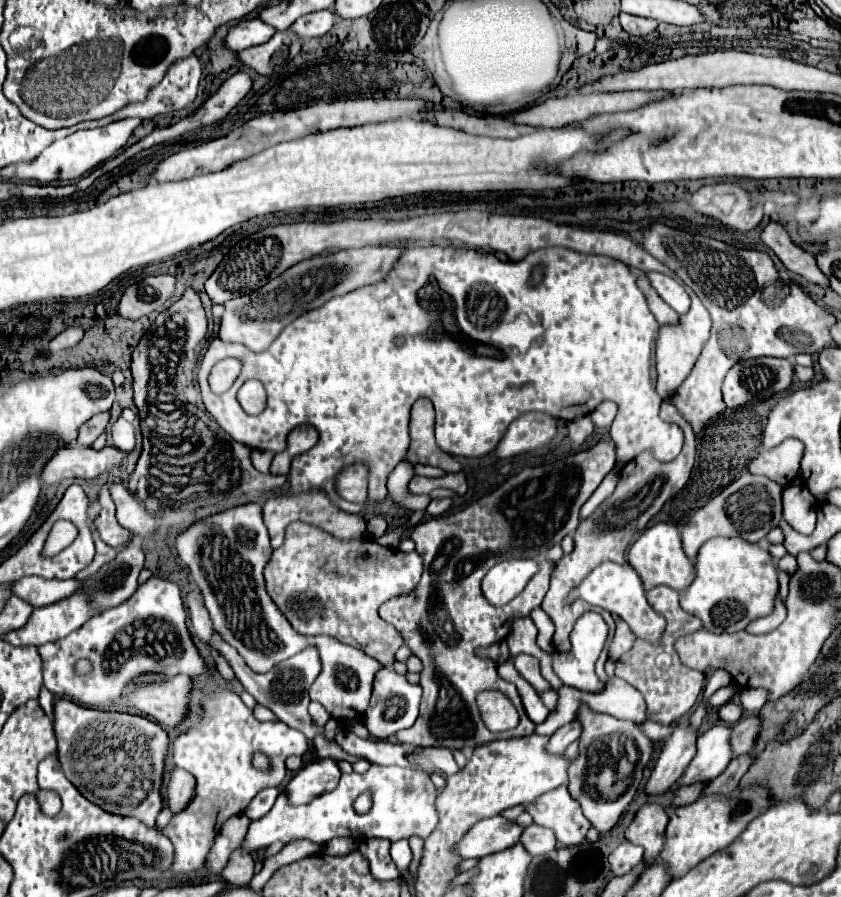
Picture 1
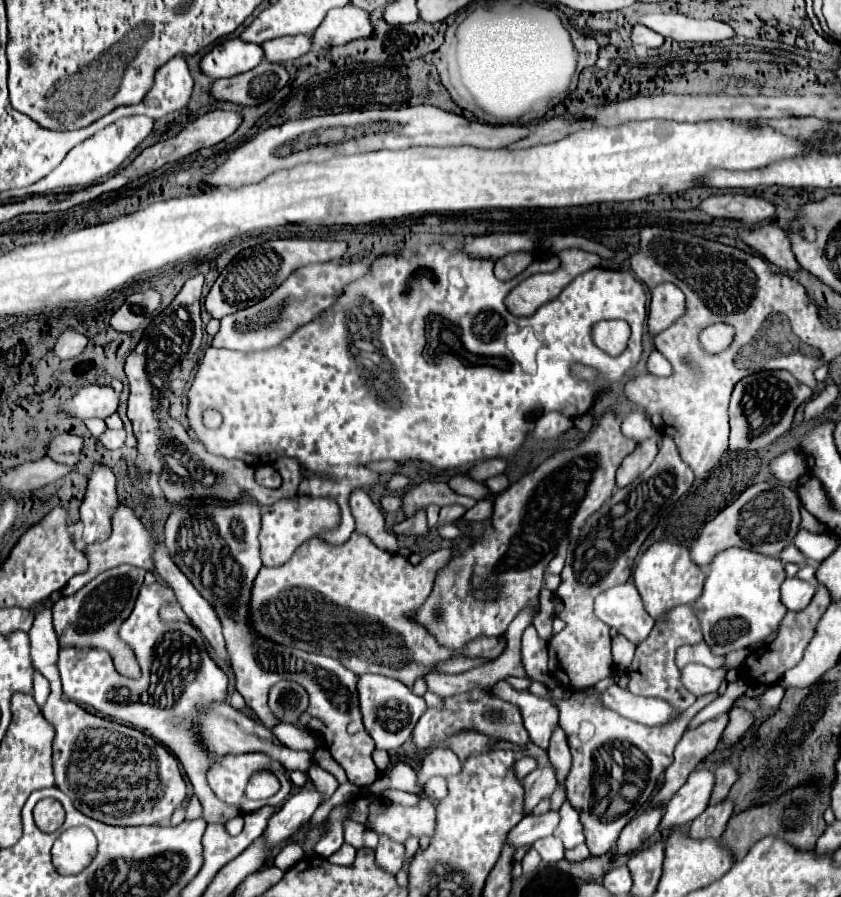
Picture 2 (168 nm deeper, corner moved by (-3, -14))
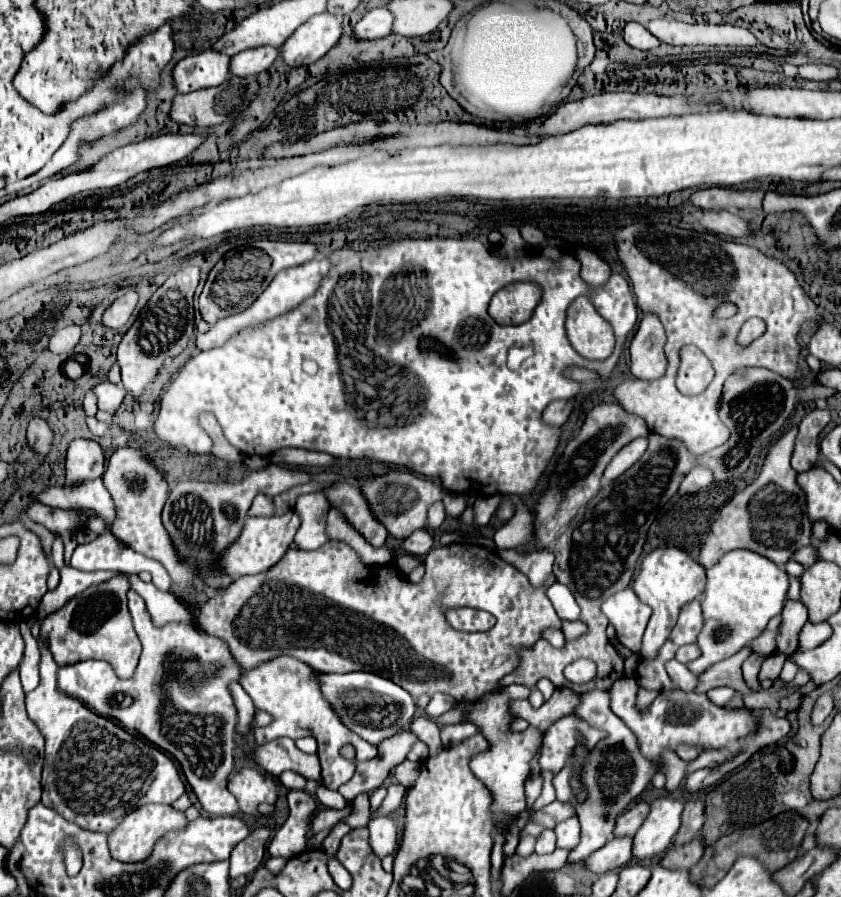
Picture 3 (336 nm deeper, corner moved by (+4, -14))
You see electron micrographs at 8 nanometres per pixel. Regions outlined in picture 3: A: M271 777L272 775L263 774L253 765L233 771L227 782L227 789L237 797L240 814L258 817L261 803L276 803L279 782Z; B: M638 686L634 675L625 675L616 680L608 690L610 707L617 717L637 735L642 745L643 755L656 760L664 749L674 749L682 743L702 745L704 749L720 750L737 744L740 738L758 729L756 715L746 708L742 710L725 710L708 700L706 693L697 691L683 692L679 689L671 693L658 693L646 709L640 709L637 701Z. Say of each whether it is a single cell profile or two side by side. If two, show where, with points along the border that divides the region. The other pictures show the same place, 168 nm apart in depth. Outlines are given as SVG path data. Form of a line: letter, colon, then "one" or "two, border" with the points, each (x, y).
A: one
B: one

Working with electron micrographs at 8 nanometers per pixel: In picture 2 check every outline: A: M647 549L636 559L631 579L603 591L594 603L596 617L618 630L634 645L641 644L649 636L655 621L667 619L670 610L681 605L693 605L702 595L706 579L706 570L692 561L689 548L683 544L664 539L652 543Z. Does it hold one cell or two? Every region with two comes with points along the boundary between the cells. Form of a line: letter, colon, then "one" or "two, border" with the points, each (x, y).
A: two, border (632, 578), (643, 608), (654, 621)

